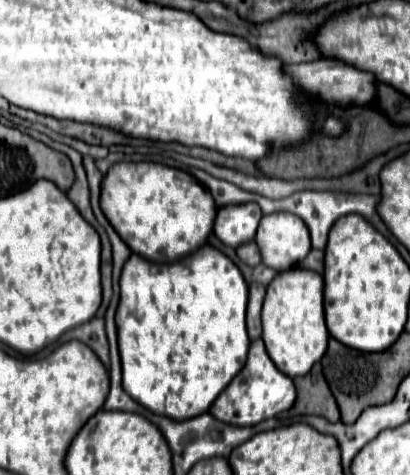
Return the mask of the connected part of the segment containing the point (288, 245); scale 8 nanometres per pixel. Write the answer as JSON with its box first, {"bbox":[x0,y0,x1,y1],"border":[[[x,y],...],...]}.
{"bbox":[256,213,310,271],"border":[[[272,213],[262,217],[262,225],[258,225],[256,243],[262,253],[262,263],[266,267],[272,267],[276,271],[288,271],[304,261],[304,257],[310,253],[310,233],[306,229],[306,223],[292,213]]]}

